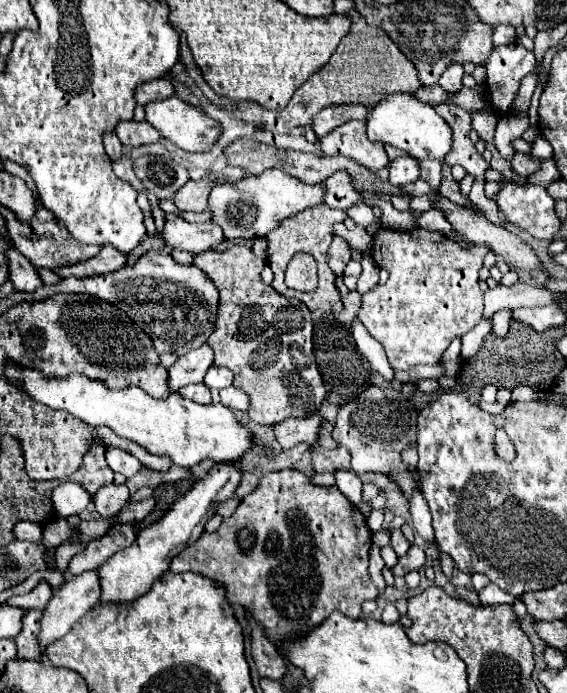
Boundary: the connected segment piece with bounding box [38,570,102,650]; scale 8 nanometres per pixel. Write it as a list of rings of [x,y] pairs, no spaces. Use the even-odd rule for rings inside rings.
[[[86,570],[80,576],[68,578],[60,590],[54,592],[40,620],[40,646],[46,650],[56,638],[62,638],[88,610],[92,610],[102,596],[98,570]]]

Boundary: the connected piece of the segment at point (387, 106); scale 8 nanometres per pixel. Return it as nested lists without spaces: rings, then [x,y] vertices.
[[[392,94],[384,98],[380,104],[376,104],[368,116],[368,138],[382,144],[392,144],[412,158],[432,158],[432,160],[444,160],[448,152],[452,150],[452,128],[446,124],[442,116],[436,114],[436,110],[430,104],[420,102],[412,94]]]

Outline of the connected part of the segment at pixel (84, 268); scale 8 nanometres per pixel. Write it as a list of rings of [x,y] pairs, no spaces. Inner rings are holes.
[[[102,246],[100,254],[80,262],[80,264],[72,264],[72,266],[64,266],[58,268],[56,274],[60,274],[60,278],[68,278],[68,276],[76,276],[76,278],[88,278],[88,276],[98,276],[98,274],[108,274],[108,272],[116,272],[120,268],[126,266],[126,254],[116,250],[114,246]]]

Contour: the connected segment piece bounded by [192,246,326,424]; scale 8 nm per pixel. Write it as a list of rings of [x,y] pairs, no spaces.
[[[232,246],[224,252],[204,252],[196,254],[194,262],[218,288],[220,302],[218,302],[218,318],[214,322],[214,332],[208,338],[208,346],[214,352],[214,366],[226,366],[234,374],[234,386],[244,390],[250,396],[250,406],[246,414],[250,420],[258,424],[276,424],[290,416],[310,416],[314,414],[324,396],[326,388],[322,384],[314,346],[312,346],[312,312],[308,306],[296,298],[286,298],[276,292],[272,286],[266,286],[260,278],[264,264],[256,260],[252,248],[248,246]]]

